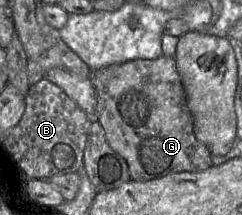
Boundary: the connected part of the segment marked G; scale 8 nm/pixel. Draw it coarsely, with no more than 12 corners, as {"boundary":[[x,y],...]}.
{"boundary":[[175,57],[93,71],[131,180],[213,165]]}

